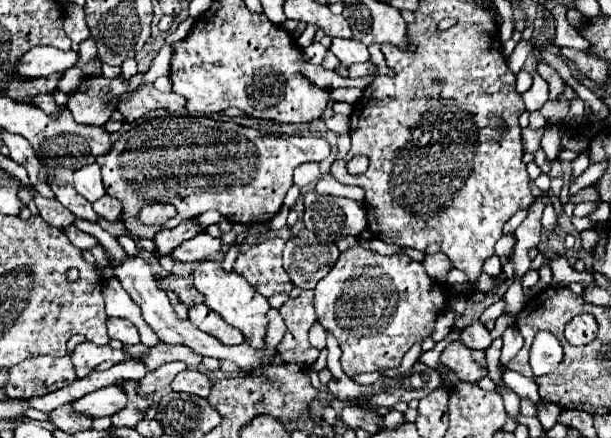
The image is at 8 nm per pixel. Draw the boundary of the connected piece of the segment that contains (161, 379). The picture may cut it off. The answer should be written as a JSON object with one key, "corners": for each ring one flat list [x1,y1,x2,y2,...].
{"corners":[[171,362,171,364,163,364,159,366,157,370,149,372,143,380,139,380,139,394,147,396,147,394,153,394,153,404,151,408,147,410,147,416,149,418,155,418,155,412,157,412,157,402,171,392,171,378,175,378,177,372,185,370,185,362]]}

